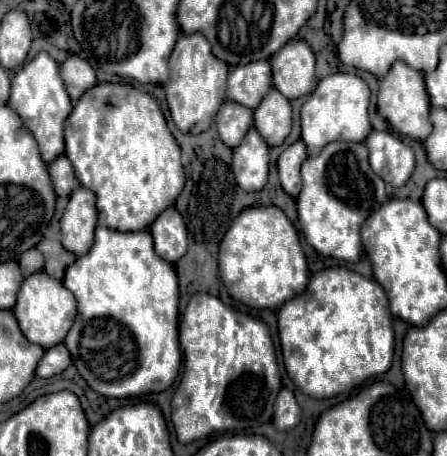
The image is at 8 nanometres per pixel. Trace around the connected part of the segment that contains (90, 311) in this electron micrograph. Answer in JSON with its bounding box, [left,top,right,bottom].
[63,227,181,399]

